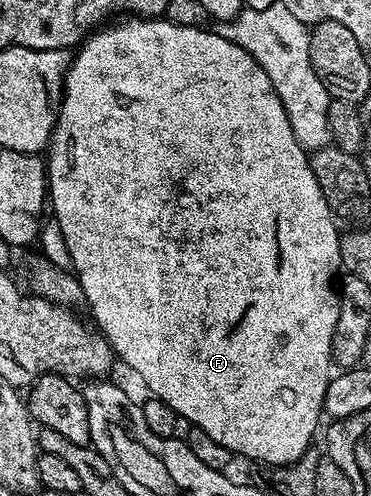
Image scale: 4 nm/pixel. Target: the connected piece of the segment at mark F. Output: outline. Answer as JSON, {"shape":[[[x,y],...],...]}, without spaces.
{"shape":[[[129,16],[129,17],[126,17],[126,18],[125,18],[125,19],[124,19],[124,20],[125,20],[125,21],[126,21],[126,22],[117,22],[117,23],[115,23],[115,24],[114,24],[114,26],[109,26],[109,25],[110,25],[110,24],[105,24],[105,25],[102,25],[102,26],[101,26],[101,27],[100,27],[100,29],[98,29],[98,30],[97,30],[97,31],[96,31],[96,32],[93,32],[93,33],[90,33],[90,34],[89,34],[89,35],[88,35],[88,37],[86,37],[86,39],[85,39],[85,41],[84,41],[84,42],[82,42],[82,43],[80,43],[80,46],[79,46],[79,49],[78,49],[78,50],[77,50],[77,51],[76,51],[76,53],[77,53],[77,52],[78,52],[78,54],[76,54],[76,53],[74,53],[74,54],[73,54],[73,55],[72,55],[72,58],[71,58],[71,61],[70,61],[70,64],[69,64],[69,70],[68,70],[68,71],[67,71],[67,72],[66,72],[66,73],[65,73],[65,84],[64,84],[64,87],[63,87],[63,89],[62,89],[62,91],[61,91],[61,104],[60,104],[60,106],[58,106],[58,107],[57,107],[57,123],[56,123],[56,124],[55,124],[55,126],[54,126],[54,128],[53,128],[53,135],[51,135],[51,136],[50,136],[50,137],[49,137],[49,144],[48,144],[48,147],[47,147],[47,198],[48,198],[48,201],[49,201],[49,202],[50,202],[50,203],[51,203],[51,210],[52,210],[52,206],[53,206],[53,218],[54,218],[54,220],[55,220],[55,221],[57,221],[57,230],[58,230],[58,232],[59,232],[59,233],[61,233],[61,242],[62,242],[62,244],[63,244],[63,245],[65,245],[65,250],[66,250],[66,252],[67,252],[67,253],[69,253],[69,258],[70,258],[70,260],[71,260],[71,261],[73,261],[73,266],[72,266],[72,265],[71,265],[71,270],[72,270],[72,273],[74,273],[74,274],[76,274],[76,276],[77,276],[77,279],[78,279],[78,280],[79,280],[79,284],[80,284],[80,285],[81,285],[81,287],[82,287],[82,288],[83,288],[83,292],[84,292],[84,293],[85,293],[85,306],[86,306],[86,307],[87,307],[87,310],[90,310],[90,312],[91,312],[91,313],[93,313],[93,318],[94,318],[94,319],[93,319],[93,318],[92,318],[92,321],[93,321],[93,322],[94,322],[94,323],[95,323],[95,326],[96,326],[96,329],[97,329],[97,330],[98,330],[98,331],[100,331],[100,333],[102,333],[102,334],[104,334],[104,336],[105,336],[105,338],[106,338],[106,339],[107,339],[107,341],[109,341],[109,347],[111,347],[111,348],[112,348],[112,349],[113,349],[113,353],[114,353],[114,355],[116,355],[116,357],[117,357],[117,358],[118,358],[118,359],[120,359],[120,361],[121,361],[121,358],[122,358],[122,360],[123,360],[123,361],[125,361],[125,362],[126,362],[126,364],[127,364],[127,365],[129,365],[129,366],[130,366],[130,368],[131,368],[131,369],[133,369],[133,370],[134,370],[134,372],[135,372],[135,373],[137,373],[137,374],[138,374],[138,376],[139,376],[139,377],[141,377],[141,382],[142,382],[142,384],[143,384],[143,385],[145,385],[145,386],[146,386],[146,388],[147,388],[147,389],[149,389],[149,391],[148,391],[148,393],[149,393],[149,394],[150,394],[150,395],[152,395],[152,397],[154,397],[154,398],[158,398],[158,399],[159,399],[159,400],[163,400],[163,404],[167,404],[167,405],[168,405],[168,406],[170,406],[170,407],[171,407],[171,409],[172,409],[172,410],[174,410],[174,411],[175,411],[175,412],[176,412],[176,414],[177,414],[177,416],[178,416],[178,419],[181,419],[181,420],[184,420],[184,421],[185,421],[185,418],[186,418],[186,420],[187,420],[187,421],[186,421],[186,423],[188,423],[188,425],[189,425],[189,426],[198,426],[198,427],[199,427],[199,429],[200,429],[200,430],[202,430],[202,431],[203,431],[203,432],[207,432],[207,436],[211,436],[211,440],[219,440],[219,444],[223,444],[223,445],[224,445],[224,446],[226,446],[226,448],[228,448],[228,449],[229,449],[229,450],[230,450],[230,451],[231,451],[231,452],[232,452],[232,453],[233,453],[233,455],[235,455],[235,456],[240,456],[240,457],[241,457],[241,454],[242,454],[242,456],[243,456],[243,457],[245,457],[245,458],[253,458],[253,459],[249,459],[249,460],[252,460],[252,461],[253,461],[253,462],[254,462],[254,463],[257,463],[257,464],[264,464],[264,465],[266,465],[266,466],[286,466],[286,465],[287,465],[287,464],[291,464],[291,463],[292,463],[292,462],[300,462],[300,461],[301,461],[301,458],[302,458],[302,457],[303,457],[303,455],[305,455],[305,454],[307,454],[307,453],[310,453],[310,450],[311,450],[311,447],[312,447],[312,446],[309,446],[309,445],[311,445],[311,444],[312,444],[312,442],[313,442],[313,433],[315,433],[315,432],[316,432],[316,430],[317,430],[317,421],[319,421],[319,420],[320,420],[320,418],[323,418],[323,407],[324,407],[324,404],[325,404],[325,397],[326,397],[326,396],[327,396],[327,384],[328,384],[328,383],[329,383],[329,380],[330,380],[330,377],[331,377],[331,363],[332,363],[332,360],[333,360],[333,357],[332,357],[332,356],[331,356],[331,336],[335,336],[335,324],[336,324],[336,322],[337,322],[337,321],[339,321],[339,304],[340,304],[340,303],[341,303],[341,295],[340,295],[340,293],[339,293],[339,290],[338,290],[338,287],[337,287],[337,286],[336,286],[336,285],[335,285],[335,283],[336,283],[336,282],[337,282],[337,281],[338,281],[338,278],[339,278],[339,275],[340,275],[340,274],[341,274],[341,273],[342,273],[342,270],[343,270],[343,267],[342,267],[342,264],[341,264],[341,234],[340,234],[340,233],[339,233],[339,229],[338,229],[338,230],[337,230],[337,226],[338,226],[338,223],[337,223],[337,222],[336,222],[336,221],[335,221],[335,219],[334,219],[334,217],[333,217],[333,213],[332,213],[332,212],[331,212],[331,208],[330,208],[330,207],[329,207],[329,205],[328,205],[328,204],[327,204],[327,200],[323,200],[323,192],[319,192],[319,180],[315,180],[315,172],[311,172],[311,168],[310,168],[310,167],[309,167],[309,154],[308,154],[308,153],[307,153],[307,151],[305,151],[305,149],[303,149],[303,148],[302,148],[302,147],[301,147],[301,145],[300,145],[300,144],[299,144],[299,140],[295,140],[295,132],[291,132],[291,120],[287,120],[287,112],[283,112],[283,100],[279,100],[279,96],[278,96],[278,95],[277,95],[277,93],[276,93],[276,92],[275,92],[275,88],[274,88],[274,87],[273,87],[273,85],[272,85],[272,84],[271,84],[271,80],[270,80],[270,79],[269,79],[269,77],[268,77],[268,76],[267,76],[267,72],[263,72],[263,68],[259,68],[259,64],[258,64],[258,63],[257,63],[257,62],[256,62],[256,60],[255,60],[255,59],[253,59],[253,57],[252,57],[252,56],[250,56],[250,54],[248,54],[248,52],[247,52],[247,51],[245,51],[245,50],[244,50],[244,49],[243,49],[243,48],[239,48],[239,44],[231,44],[231,40],[223,40],[223,36],[219,36],[219,35],[218,35],[218,34],[215,34],[215,33],[213,33],[213,31],[212,31],[212,29],[209,29],[209,28],[202,28],[202,27],[200,27],[200,26],[196,26],[196,27],[195,27],[195,28],[187,28],[187,27],[186,27],[186,26],[184,26],[184,25],[183,25],[183,24],[175,24],[175,23],[174,23],[174,22],[171,22],[171,21],[169,21],[169,19],[168,19],[168,18],[166,18],[166,17],[164,17],[164,16],[158,16],[158,17],[156,17],[156,18],[143,18],[143,17],[140,17],[140,16]]]}

